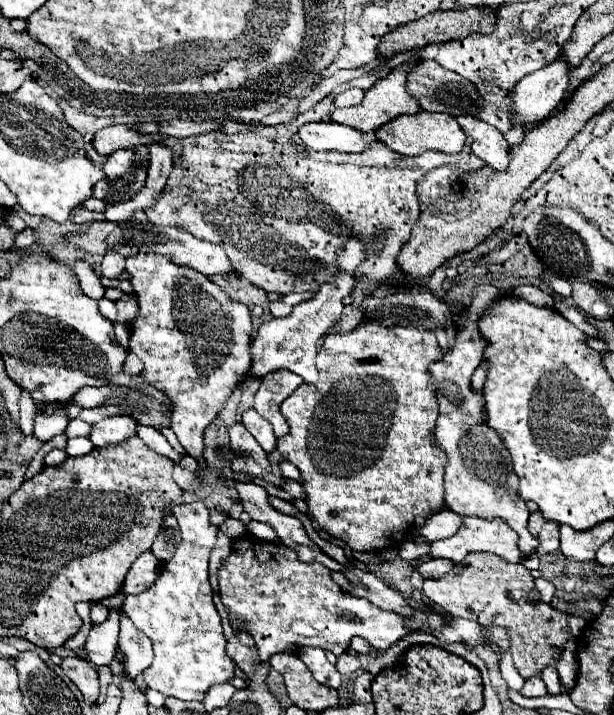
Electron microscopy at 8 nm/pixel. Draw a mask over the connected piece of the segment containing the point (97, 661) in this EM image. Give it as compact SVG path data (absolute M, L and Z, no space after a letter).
M110 610L110 616L102 624L92 624L86 644L84 644L85 658L96 667L108 666L114 658L114 648L118 642L118 610Z

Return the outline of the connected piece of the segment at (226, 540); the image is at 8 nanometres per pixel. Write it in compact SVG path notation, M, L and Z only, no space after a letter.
M218 530L216 546L214 546L212 558L210 558L210 584L212 584L212 590L216 592L216 598L220 598L218 596L218 568L222 566L222 560L230 554L230 548L232 548L232 538L226 536L222 530Z

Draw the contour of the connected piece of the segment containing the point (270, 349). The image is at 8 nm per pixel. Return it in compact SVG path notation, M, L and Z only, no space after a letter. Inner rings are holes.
M350 236L342 246L342 254L336 256L336 260L334 260L334 264L338 268L338 276L330 282L320 284L320 288L316 290L316 294L310 300L300 302L292 308L290 316L272 318L258 328L256 338L248 346L248 352L252 356L250 370L244 376L240 376L238 386L242 386L248 380L260 380L266 374L272 374L278 370L290 370L290 372L302 376L306 384L314 384L318 380L318 370L314 364L316 352L318 352L318 336L324 336L336 324L336 320L340 320L342 310L344 310L342 300L354 292L354 288L356 288L354 278L364 260L366 260L366 242L362 238ZM284 336L296 336L296 338L294 338L294 342L284 346Z

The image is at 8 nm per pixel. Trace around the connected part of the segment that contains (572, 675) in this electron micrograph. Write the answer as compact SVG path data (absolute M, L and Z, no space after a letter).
M570 638L560 660L556 662L556 668L558 668L558 674L560 674L560 680L562 680L562 686L564 690L572 690L574 684L576 684L576 674L578 674L578 664L576 664L576 640Z

